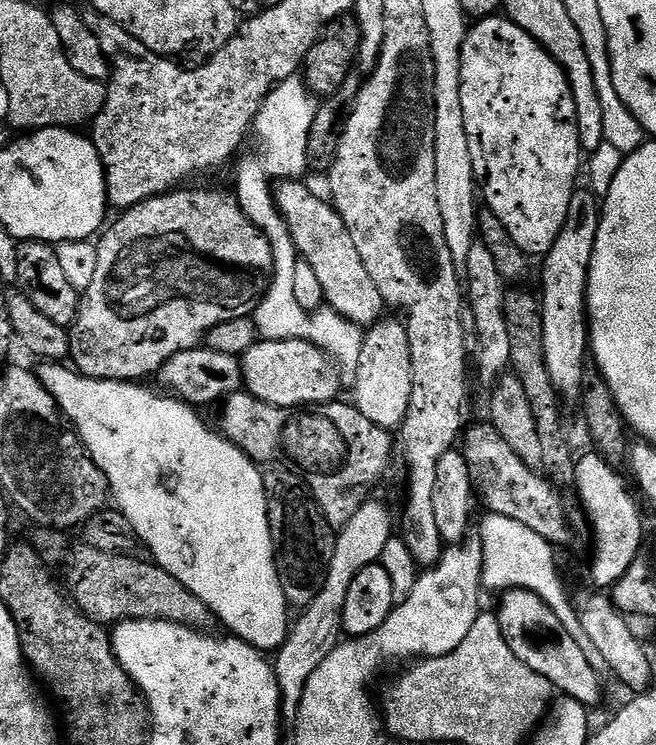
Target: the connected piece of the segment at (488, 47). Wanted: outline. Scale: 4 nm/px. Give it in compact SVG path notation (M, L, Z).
M497 14L482 20L477 20L468 29L462 46L462 115L466 117L466 138L470 138L470 162L474 162L474 174L482 200L486 203L487 211L493 212L506 226L510 238L524 251L529 258L543 258L548 253L550 246L558 238L562 226L566 222L566 214L570 210L570 198L578 191L576 175L582 172L582 151L580 148L578 126L576 125L575 100L572 97L571 86L568 84L567 75L547 50L534 38L522 30L512 20Z

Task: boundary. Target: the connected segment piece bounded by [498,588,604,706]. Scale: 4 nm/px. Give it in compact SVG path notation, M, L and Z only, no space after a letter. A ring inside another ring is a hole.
M521 588L503 593L499 600L500 629L510 650L514 650L514 654L518 654L518 658L522 658L522 662L526 662L530 670L542 674L542 678L552 683L557 693L586 706L598 703L604 692L600 685L601 673L596 672L590 662L586 662L586 654L582 654L578 642L574 642L574 638L566 634L566 626L558 622L554 610L550 610L550 606L546 606L546 602L538 598L538 594Z

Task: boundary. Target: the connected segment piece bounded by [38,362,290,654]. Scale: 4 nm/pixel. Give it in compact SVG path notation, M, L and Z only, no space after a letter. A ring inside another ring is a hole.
M44 362L39 365L38 375L42 386L54 399L60 408L63 419L74 429L79 436L84 448L92 456L92 460L106 474L111 499L116 500L115 507L134 526L137 541L148 547L151 559L166 574L174 574L194 598L202 598L206 606L215 614L217 621L228 627L227 631L235 636L237 640L245 640L252 648L258 649L265 654L275 653L286 642L288 629L290 627L290 605L284 596L282 582L276 573L276 551L270 534L270 522L268 521L268 495L264 489L264 472L254 463L246 453L238 446L231 444L225 436L220 435L215 427L208 428L208 424L199 416L197 409L191 404L185 404L183 400L171 395L161 394L159 391L151 392L140 382L129 382L126 380L95 380L89 376L81 376L64 362Z

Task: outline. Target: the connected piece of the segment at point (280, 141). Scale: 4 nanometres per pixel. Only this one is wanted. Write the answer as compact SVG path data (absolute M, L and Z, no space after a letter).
M300 78L283 80L264 99L254 125L254 136L257 136L256 156L248 156L241 162L234 195L250 222L254 222L254 226L263 232L272 251L276 253L276 271L272 274L272 284L254 313L257 333L265 340L309 340L332 357L345 377L352 378L358 370L358 354L362 354L365 329L342 318L333 308L325 306L316 312L307 312L298 306L294 298L294 266L298 253L290 238L290 230L276 206L273 185L268 185L271 176L273 181L283 182L303 177L303 172L309 171L307 140L314 125L317 107L317 97L308 91L308 85Z

